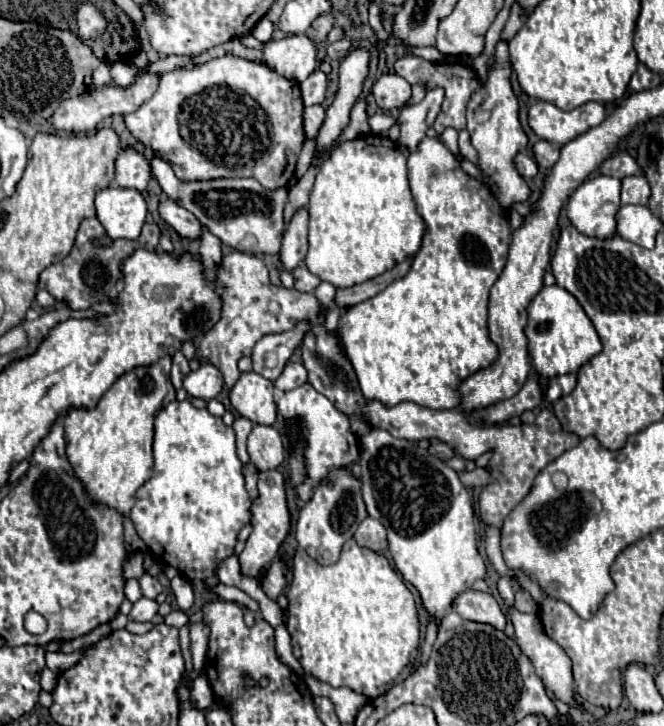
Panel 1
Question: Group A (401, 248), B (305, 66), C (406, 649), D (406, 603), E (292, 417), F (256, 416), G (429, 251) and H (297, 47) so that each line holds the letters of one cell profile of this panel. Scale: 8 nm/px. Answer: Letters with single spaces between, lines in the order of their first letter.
A
B H
C D
E
F
G

